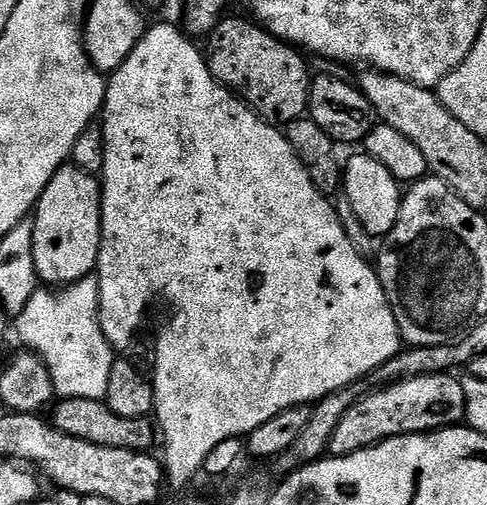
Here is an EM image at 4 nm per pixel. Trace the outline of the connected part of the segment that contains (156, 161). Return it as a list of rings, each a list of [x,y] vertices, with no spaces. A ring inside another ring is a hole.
[[[152,25],[148,29],[146,36],[137,44],[137,48],[133,48],[129,60],[125,60],[125,64],[121,64],[121,68],[117,68],[115,73],[110,75],[107,84],[107,95],[103,101],[103,109],[101,111],[101,125],[103,128],[103,139],[105,140],[105,164],[103,165],[103,173],[101,175],[101,189],[103,192],[101,248],[99,249],[99,259],[95,265],[95,270],[99,279],[99,323],[101,324],[101,332],[105,332],[105,340],[109,340],[109,344],[116,351],[122,352],[122,350],[130,348],[131,341],[134,340],[135,333],[138,332],[139,325],[143,322],[143,313],[146,312],[147,305],[150,302],[155,302],[160,298],[161,301],[168,302],[171,305],[171,319],[168,320],[167,327],[160,332],[159,339],[155,342],[155,378],[153,374],[155,409],[153,411],[153,418],[157,423],[158,429],[161,431],[161,446],[163,442],[161,465],[165,471],[166,481],[170,485],[172,482],[175,486],[187,486],[198,474],[200,476],[206,464],[206,458],[223,441],[227,441],[230,438],[242,439],[244,436],[252,434],[257,428],[261,428],[261,424],[265,424],[265,420],[273,420],[273,416],[277,416],[289,408],[294,406],[311,406],[314,403],[320,402],[322,398],[329,397],[333,392],[343,390],[347,386],[352,386],[354,382],[364,381],[374,370],[381,368],[389,360],[393,360],[393,356],[398,354],[401,349],[401,339],[399,329],[397,328],[397,320],[393,316],[393,308],[389,308],[389,300],[385,296],[385,288],[381,288],[381,280],[379,279],[376,267],[358,256],[356,249],[353,248],[348,237],[345,236],[345,231],[341,220],[338,218],[338,212],[335,211],[332,199],[328,195],[322,194],[315,187],[309,172],[301,164],[297,152],[293,152],[286,133],[278,125],[260,118],[243,99],[239,98],[236,94],[232,94],[227,87],[222,86],[211,75],[211,69],[207,66],[204,51],[200,47],[198,50],[191,43],[194,41],[178,25],[175,26]]]

